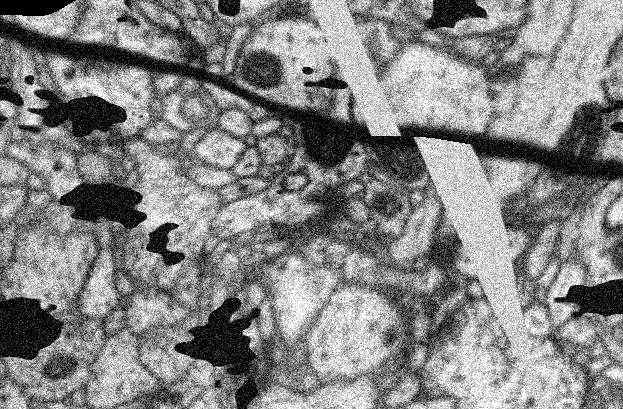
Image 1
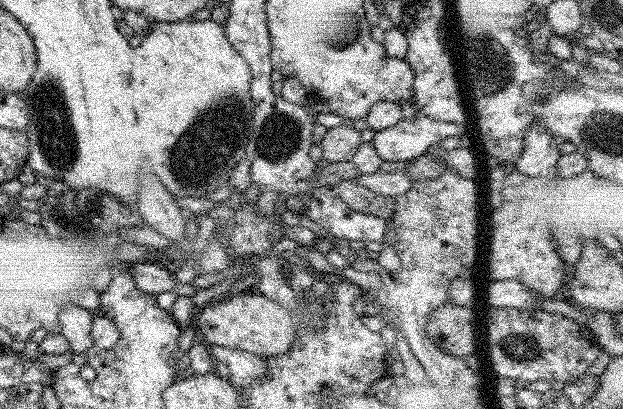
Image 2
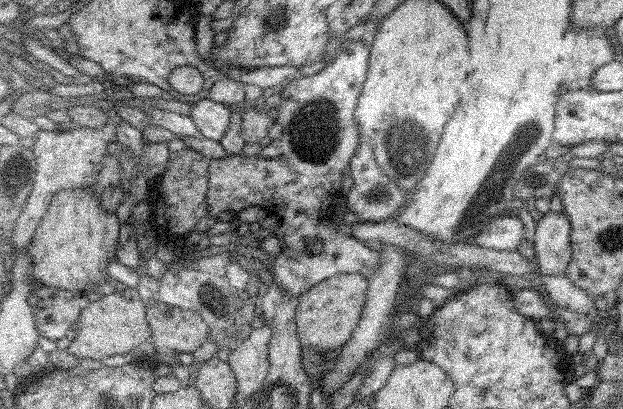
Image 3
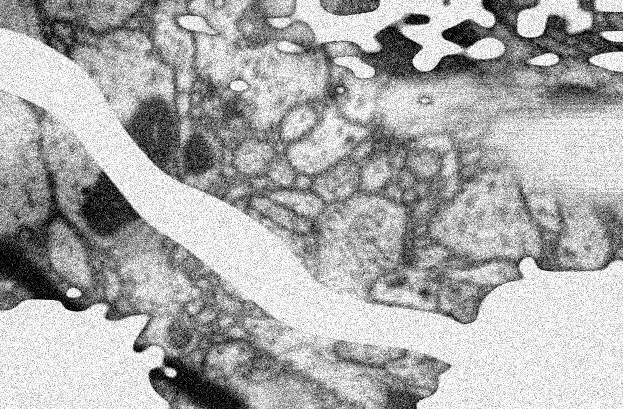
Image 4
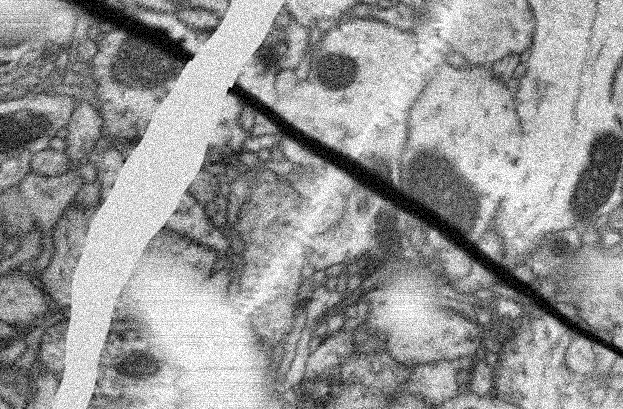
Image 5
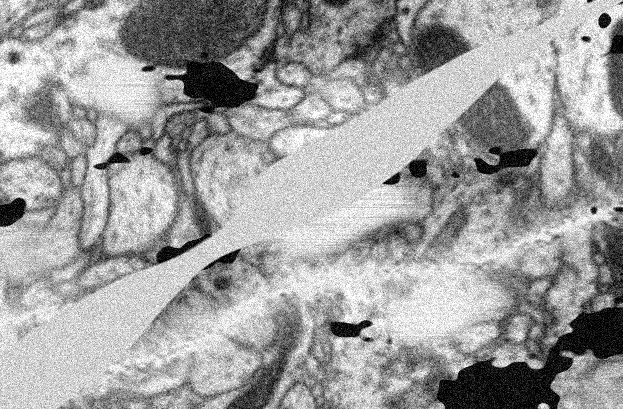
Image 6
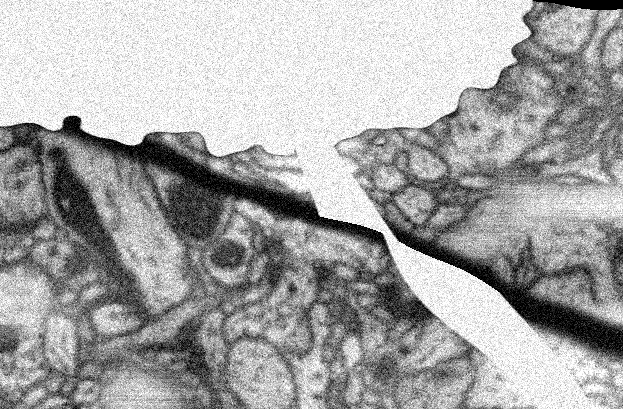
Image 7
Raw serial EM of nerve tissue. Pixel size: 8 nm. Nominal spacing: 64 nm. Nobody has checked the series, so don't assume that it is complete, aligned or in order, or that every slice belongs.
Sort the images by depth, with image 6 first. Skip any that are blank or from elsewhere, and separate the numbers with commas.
6, 4, 2, 5, 1, 7, 3

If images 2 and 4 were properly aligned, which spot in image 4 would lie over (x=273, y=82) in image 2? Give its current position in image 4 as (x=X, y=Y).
(x=193, y=94)

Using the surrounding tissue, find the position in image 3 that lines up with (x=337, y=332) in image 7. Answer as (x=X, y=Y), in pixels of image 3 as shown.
(x=254, y=265)

